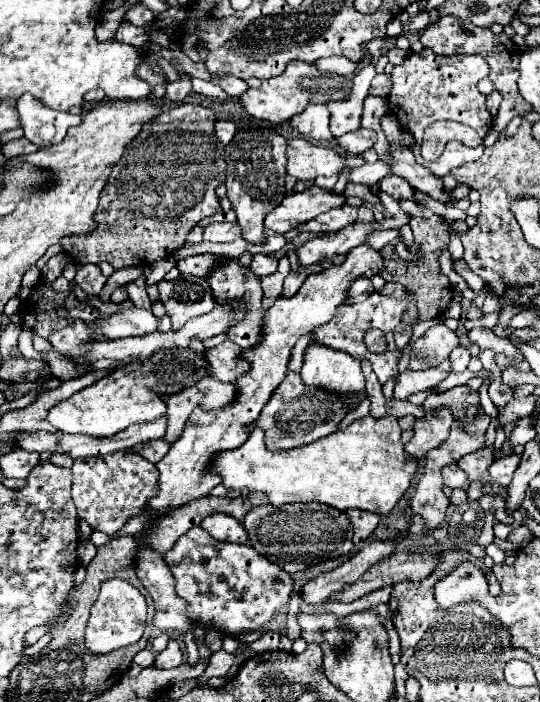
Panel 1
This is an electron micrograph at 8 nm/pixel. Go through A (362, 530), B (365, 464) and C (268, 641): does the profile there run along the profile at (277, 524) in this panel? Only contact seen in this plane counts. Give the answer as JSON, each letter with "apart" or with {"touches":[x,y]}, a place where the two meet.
{"A":{"touches":[352,528]},"B":{"touches":[308,501]},"C":"apart"}

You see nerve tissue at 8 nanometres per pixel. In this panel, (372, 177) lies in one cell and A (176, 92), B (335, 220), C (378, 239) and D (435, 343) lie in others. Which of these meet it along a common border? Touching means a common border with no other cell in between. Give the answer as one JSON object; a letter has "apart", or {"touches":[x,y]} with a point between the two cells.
{"A":"apart","B":"apart","C":"apart","D":"apart"}

